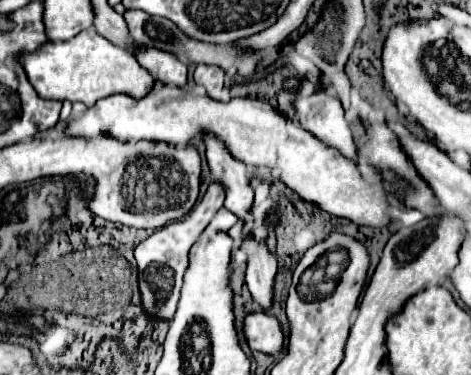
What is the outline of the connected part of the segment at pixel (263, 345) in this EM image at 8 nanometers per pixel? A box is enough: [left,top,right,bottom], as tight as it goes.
[245,312,285,356]

